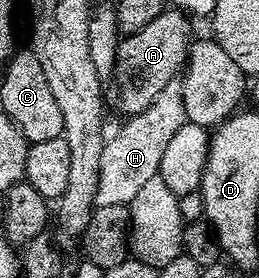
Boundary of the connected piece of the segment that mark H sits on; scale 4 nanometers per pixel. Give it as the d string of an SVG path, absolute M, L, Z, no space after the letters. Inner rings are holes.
M181 79L168 82L146 110L129 117L125 123L127 124L104 144L96 195L98 206L130 205L140 189L159 175L167 143L174 138L175 131L187 123L185 107L182 105Z

